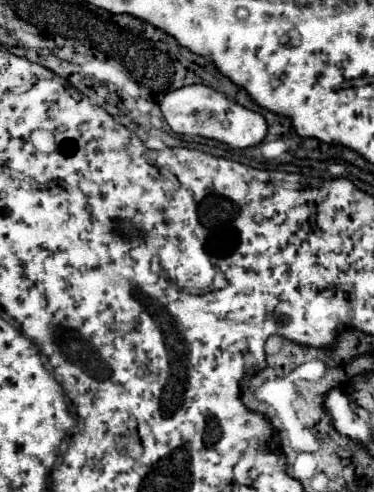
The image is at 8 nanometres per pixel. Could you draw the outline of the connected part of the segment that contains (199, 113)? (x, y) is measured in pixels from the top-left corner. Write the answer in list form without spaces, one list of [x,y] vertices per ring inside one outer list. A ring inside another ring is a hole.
[[[191,84],[191,86],[183,86],[183,88],[167,92],[165,98],[161,100],[161,112],[173,132],[213,138],[213,140],[225,142],[233,148],[257,146],[267,136],[267,122],[265,122],[263,114],[253,112],[253,110],[233,102],[223,92],[217,92],[205,84]]]

